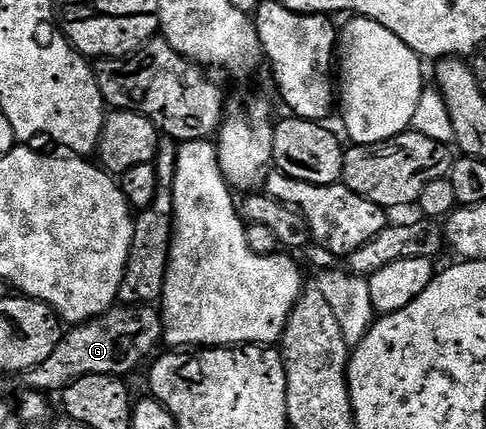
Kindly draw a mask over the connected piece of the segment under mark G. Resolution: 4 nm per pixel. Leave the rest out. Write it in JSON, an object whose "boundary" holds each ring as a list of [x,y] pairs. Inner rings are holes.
{"boundary":[[[153,305],[113,306],[85,324],[69,327],[61,335],[58,346],[54,346],[54,354],[50,354],[42,366],[34,366],[23,373],[23,387],[45,394],[60,394],[66,386],[90,374],[128,378],[144,359],[147,361],[157,351],[156,347],[161,347],[163,339],[164,320]]]}

